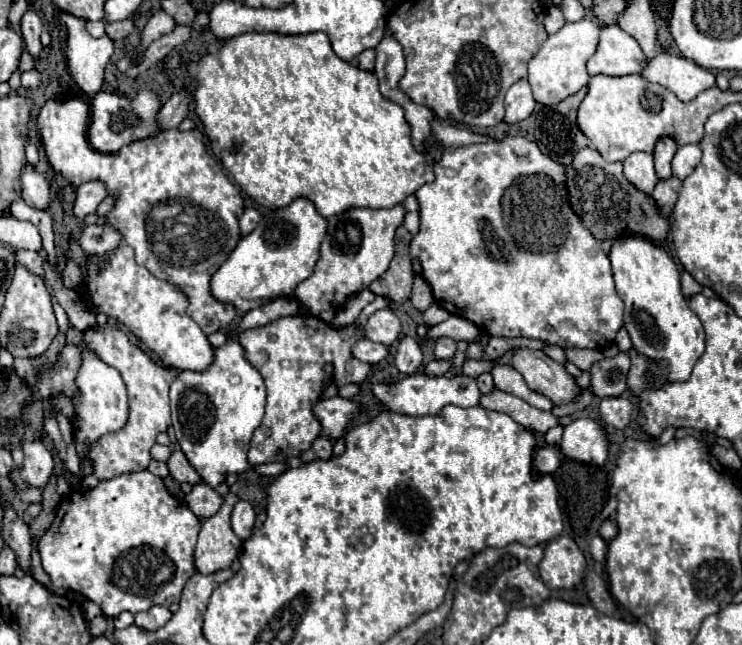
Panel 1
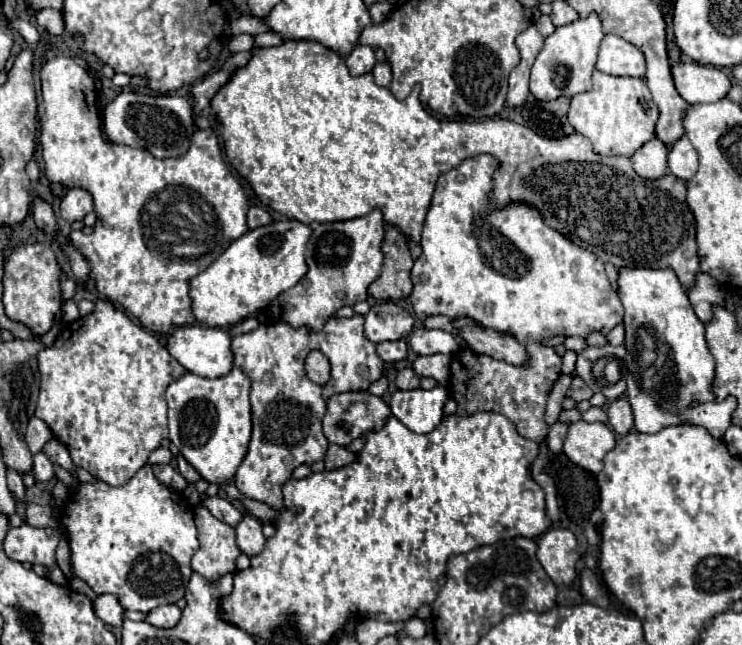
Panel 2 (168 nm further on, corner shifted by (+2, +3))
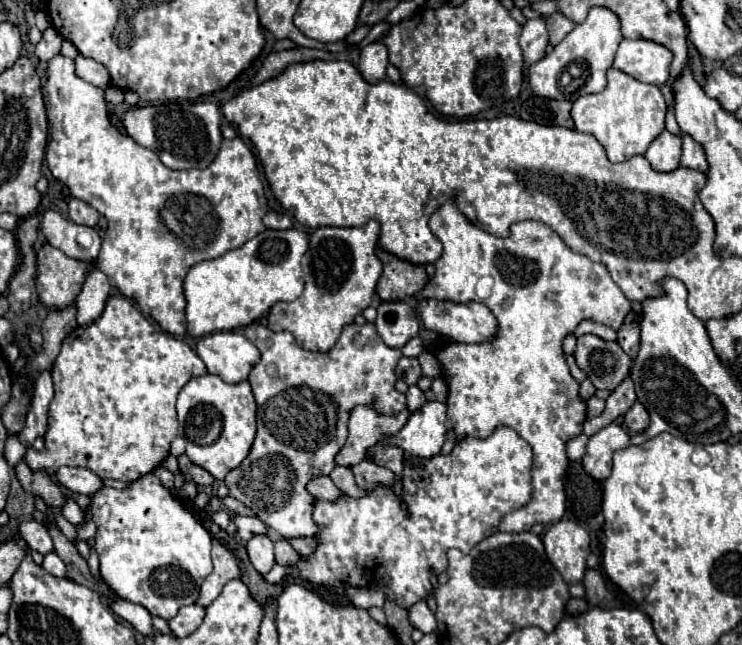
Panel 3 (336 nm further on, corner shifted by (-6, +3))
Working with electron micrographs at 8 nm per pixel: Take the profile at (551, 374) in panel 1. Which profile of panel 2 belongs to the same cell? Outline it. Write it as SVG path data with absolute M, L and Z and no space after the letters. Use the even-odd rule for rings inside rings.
M468 318L454 320L454 326L476 354L486 354L490 358L504 360L506 364L512 364L512 366L522 366L522 368L528 366L530 354L526 346L520 344L516 338L504 336L490 328L482 328Z

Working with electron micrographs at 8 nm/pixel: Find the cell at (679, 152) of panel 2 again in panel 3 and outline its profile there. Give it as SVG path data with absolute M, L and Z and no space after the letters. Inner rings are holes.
M684 134L682 138L684 138L684 146L682 146L680 166L694 168L694 170L700 170L700 172L708 172L708 162L706 162L704 148L688 134Z

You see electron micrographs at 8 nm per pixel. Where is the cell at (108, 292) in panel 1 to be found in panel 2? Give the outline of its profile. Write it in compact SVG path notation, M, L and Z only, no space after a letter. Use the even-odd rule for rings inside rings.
M186 324L186 326L176 326L168 334L168 352L188 370L198 376L206 378L218 378L222 374L228 374L232 368L232 354L230 354L230 334L222 328L210 328L210 326L200 326L200 324Z

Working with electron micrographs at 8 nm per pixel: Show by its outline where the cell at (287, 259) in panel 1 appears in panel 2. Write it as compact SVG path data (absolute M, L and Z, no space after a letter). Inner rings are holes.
M282 218L248 230L242 238L234 240L218 260L190 282L196 320L206 326L228 328L248 316L254 316L258 310L264 310L278 294L292 288L302 274L306 274L308 266L304 252L310 236L312 228L308 224Z

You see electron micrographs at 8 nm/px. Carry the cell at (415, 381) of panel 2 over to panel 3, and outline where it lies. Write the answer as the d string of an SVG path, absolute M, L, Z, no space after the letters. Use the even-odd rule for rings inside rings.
M410 386L408 392L406 392L406 408L408 408L410 412L414 412L414 410L422 408L424 404L426 404L426 398L424 398L422 390L420 390L418 386Z

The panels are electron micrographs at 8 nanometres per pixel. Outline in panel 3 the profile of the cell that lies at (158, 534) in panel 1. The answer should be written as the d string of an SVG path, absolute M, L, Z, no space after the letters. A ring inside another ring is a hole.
M154 474L142 476L126 490L106 488L102 494L94 494L92 504L86 510L86 520L94 520L98 524L96 552L100 556L100 574L120 598L140 604L152 616L160 616L164 620L174 618L182 606L194 604L198 600L200 586L212 572L212 536L184 508L184 504L158 482Z

